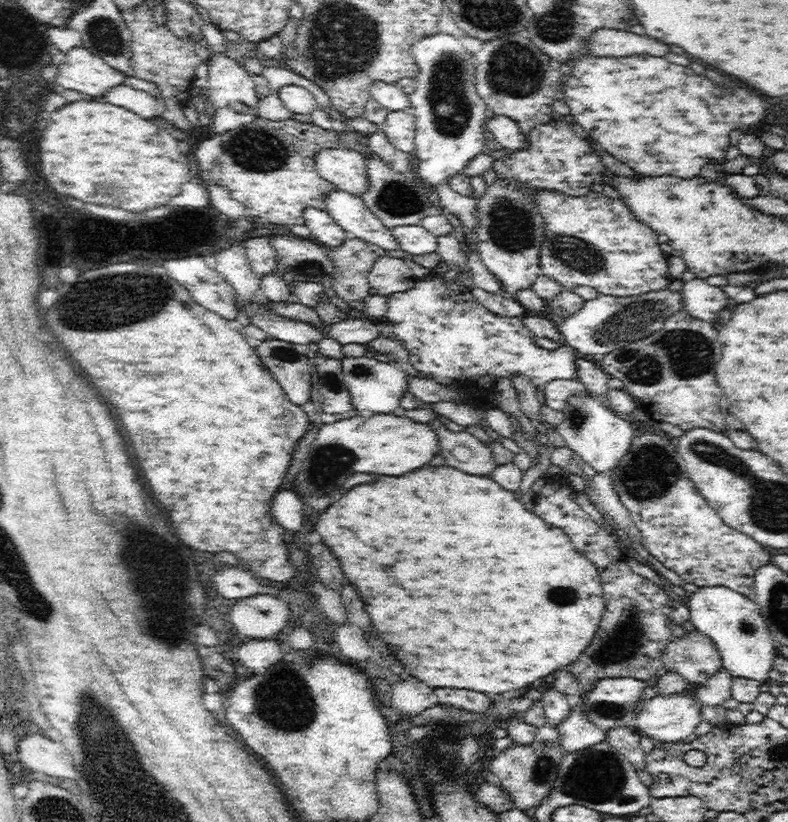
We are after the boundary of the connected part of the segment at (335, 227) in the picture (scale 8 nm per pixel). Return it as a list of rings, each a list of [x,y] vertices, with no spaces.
[[[306,208],[303,212],[303,220],[310,229],[311,239],[326,247],[340,246],[349,235],[339,224],[336,224],[326,210]]]

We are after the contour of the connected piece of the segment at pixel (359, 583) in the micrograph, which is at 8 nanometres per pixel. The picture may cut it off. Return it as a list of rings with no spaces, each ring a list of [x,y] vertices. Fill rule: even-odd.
[[[426,466],[406,476],[380,476],[374,482],[354,486],[336,504],[326,508],[316,524],[322,540],[338,556],[344,576],[358,588],[360,596],[364,598],[366,610],[370,612],[382,640],[392,648],[392,652],[400,658],[412,676],[434,688],[468,688],[486,694],[502,694],[508,690],[524,688],[534,680],[540,680],[554,670],[574,662],[586,650],[598,630],[606,604],[598,569],[594,563],[586,560],[586,556],[574,550],[572,540],[562,528],[546,524],[534,512],[526,510],[516,496],[519,494],[504,490],[488,475],[472,476],[452,466]]]

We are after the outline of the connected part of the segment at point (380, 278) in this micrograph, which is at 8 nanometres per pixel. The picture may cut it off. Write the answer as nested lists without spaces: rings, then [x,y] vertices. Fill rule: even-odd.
[[[392,256],[378,257],[367,274],[369,286],[384,296],[412,288],[418,279],[406,261]]]

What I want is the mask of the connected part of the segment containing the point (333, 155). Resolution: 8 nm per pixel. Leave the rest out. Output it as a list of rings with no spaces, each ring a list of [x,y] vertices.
[[[322,148],[316,154],[316,168],[322,178],[348,194],[361,197],[368,188],[366,157],[356,150]]]

